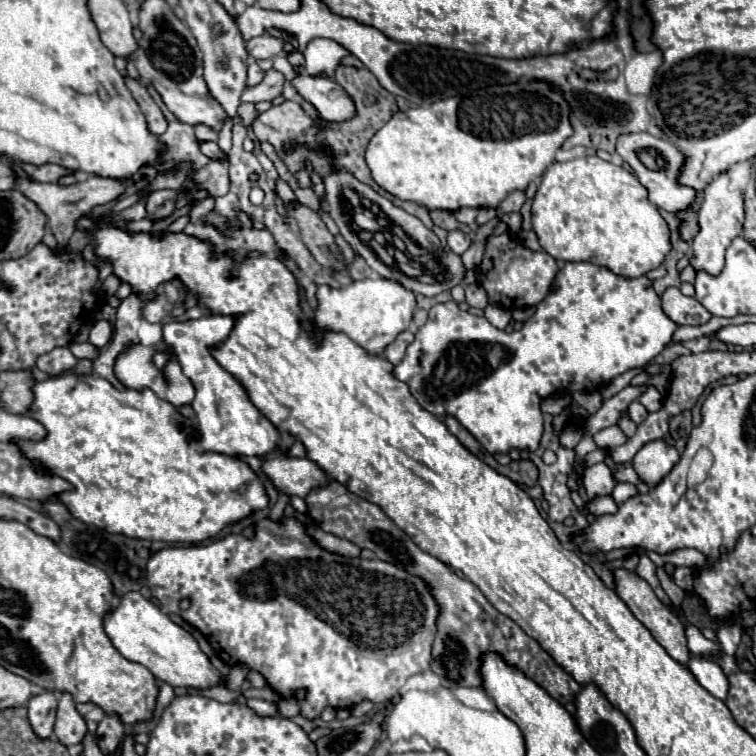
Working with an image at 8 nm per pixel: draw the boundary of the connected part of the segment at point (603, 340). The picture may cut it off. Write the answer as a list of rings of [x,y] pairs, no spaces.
[[[564,263],[552,283],[552,289],[548,291],[548,295],[538,303],[538,309],[536,309],[536,315],[532,315],[520,331],[512,331],[512,333],[506,333],[506,331],[500,331],[496,329],[486,317],[476,317],[468,311],[462,311],[458,307],[458,303],[454,301],[448,301],[448,303],[440,303],[440,305],[434,305],[430,309],[430,317],[428,321],[418,329],[416,333],[416,339],[408,345],[406,349],[406,355],[404,359],[394,365],[394,371],[392,375],[400,381],[404,381],[408,387],[410,387],[410,393],[414,395],[414,399],[420,403],[422,409],[426,409],[428,413],[432,413],[434,417],[438,419],[444,419],[444,417],[454,417],[458,419],[466,429],[468,433],[474,435],[474,439],[492,455],[496,453],[510,453],[512,449],[518,449],[518,451],[536,451],[540,447],[540,439],[542,439],[542,431],[544,431],[544,419],[542,419],[542,411],[540,411],[540,401],[550,397],[554,391],[560,391],[560,389],[570,389],[570,387],[576,387],[578,391],[598,391],[600,387],[608,385],[614,377],[622,375],[624,371],[632,369],[632,367],[644,367],[648,365],[672,339],[672,333],[676,329],[676,323],[670,321],[662,307],[660,307],[660,297],[656,295],[654,287],[652,287],[652,281],[648,277],[636,277],[636,279],[628,279],[628,277],[620,277],[620,275],[614,275],[612,271],[604,269],[604,267],[598,267],[598,265],[592,265],[592,263]]]

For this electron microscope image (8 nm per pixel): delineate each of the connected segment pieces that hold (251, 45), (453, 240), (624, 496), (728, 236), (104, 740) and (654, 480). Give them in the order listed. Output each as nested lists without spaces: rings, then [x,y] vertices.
[[[254,37],[246,43],[246,49],[248,49],[248,55],[252,59],[274,59],[276,55],[280,55],[282,51],[282,45],[284,41],[282,39],[276,39],[276,37]]]
[[[450,231],[448,233],[448,247],[456,255],[462,255],[470,245],[472,245],[472,239],[466,233],[462,233],[462,231]]]
[[[616,483],[614,491],[612,491],[612,497],[614,497],[614,501],[620,505],[620,503],[628,501],[630,497],[634,497],[636,493],[638,493],[638,491],[636,491],[636,487],[634,487],[632,483]]]
[[[722,173],[714,183],[710,183],[704,189],[704,203],[698,211],[698,223],[700,223],[700,233],[692,241],[694,257],[690,259],[690,265],[694,265],[696,271],[706,269],[706,273],[720,273],[724,265],[724,251],[730,245],[730,241],[742,233],[742,223],[744,223],[742,193],[738,187],[732,185],[726,173]]]
[[[104,715],[104,719],[98,723],[98,731],[96,731],[96,741],[100,745],[100,749],[104,751],[104,755],[114,753],[124,737],[124,729],[126,725],[122,723],[122,719],[118,715]]]
[[[658,439],[650,441],[650,445],[644,445],[636,453],[632,467],[638,473],[638,477],[644,483],[648,483],[648,487],[656,487],[664,479],[664,475],[668,475],[670,469],[678,463],[678,459],[678,451]]]

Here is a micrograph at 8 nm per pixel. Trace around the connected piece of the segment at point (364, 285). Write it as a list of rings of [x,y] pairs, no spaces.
[[[384,277],[352,281],[342,289],[320,285],[316,297],[318,309],[314,311],[314,323],[318,331],[344,331],[352,341],[356,341],[360,347],[374,355],[380,355],[382,349],[390,345],[396,339],[396,335],[408,327],[416,309],[414,293],[402,287],[398,281]]]

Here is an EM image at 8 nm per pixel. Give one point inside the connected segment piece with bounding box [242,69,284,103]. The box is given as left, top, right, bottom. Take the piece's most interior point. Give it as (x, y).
(271, 87)

